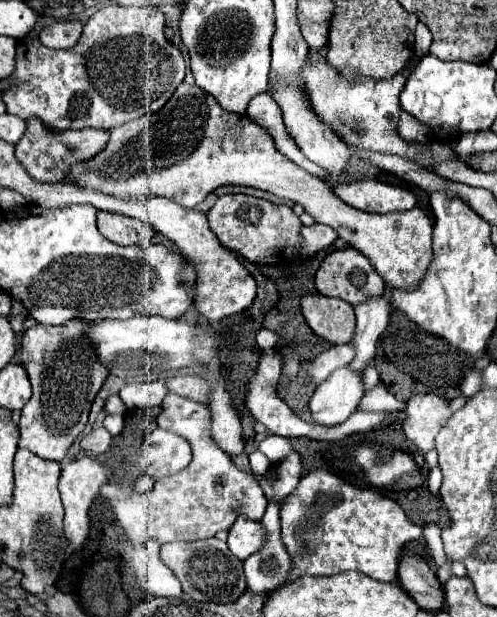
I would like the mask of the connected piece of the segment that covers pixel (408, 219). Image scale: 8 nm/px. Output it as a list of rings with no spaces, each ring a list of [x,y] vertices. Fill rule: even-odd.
[[[181,83],[177,87],[173,97],[167,101],[167,105],[161,111],[143,115],[139,119],[125,123],[123,127],[113,129],[105,149],[99,151],[89,161],[83,161],[79,165],[75,163],[61,183],[73,183],[77,187],[87,187],[87,189],[115,195],[121,199],[125,199],[125,197],[165,197],[185,209],[197,207],[211,191],[215,191],[221,185],[247,185],[247,187],[263,189],[281,199],[301,203],[305,207],[305,211],[309,211],[309,215],[315,217],[317,223],[325,223],[325,225],[333,227],[341,239],[345,239],[351,247],[355,247],[357,251],[361,251],[363,255],[369,257],[369,261],[373,263],[377,273],[383,277],[383,281],[391,289],[405,289],[405,291],[417,289],[417,285],[421,285],[421,281],[429,269],[429,263],[433,259],[433,251],[431,251],[431,227],[433,225],[431,225],[431,219],[419,207],[413,207],[413,209],[401,211],[401,213],[387,213],[387,215],[371,213],[369,215],[365,211],[357,211],[357,209],[345,205],[325,181],[309,175],[305,169],[301,169],[299,165],[289,161],[285,155],[281,155],[275,149],[275,143],[265,129],[255,125],[245,115],[225,113],[217,105],[217,101],[213,101],[213,97],[205,95],[203,89],[197,89],[195,85],[187,85],[187,83]]]

